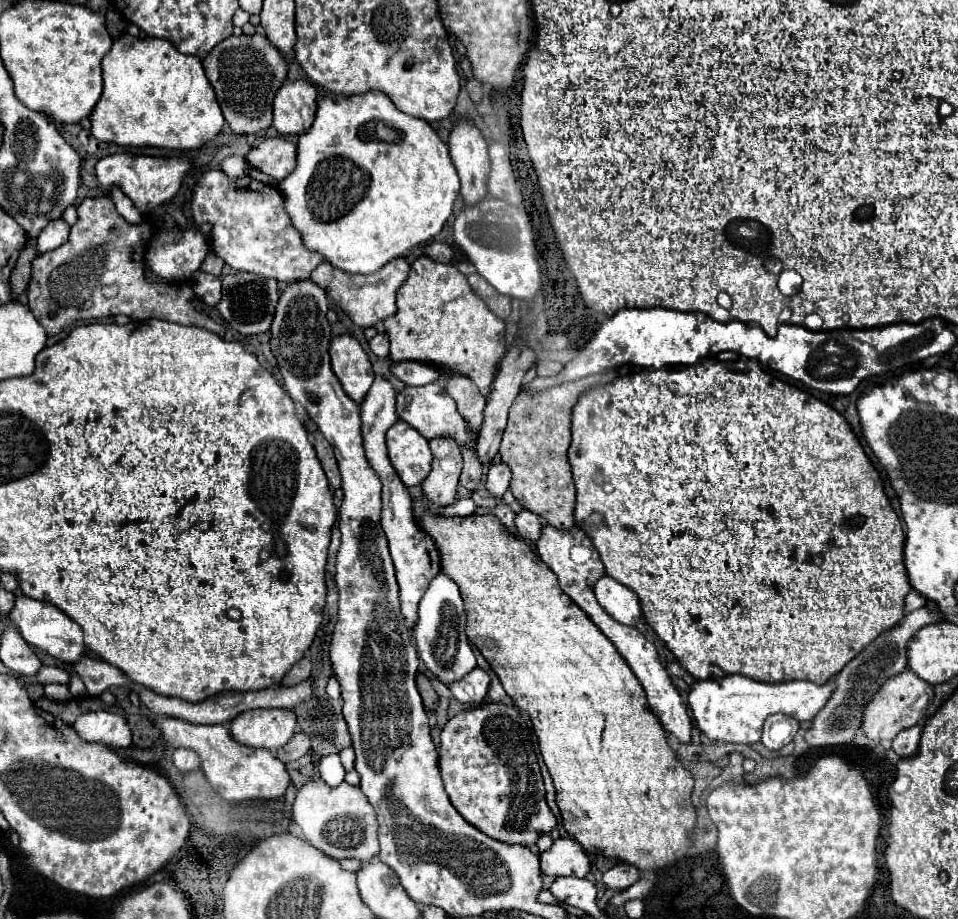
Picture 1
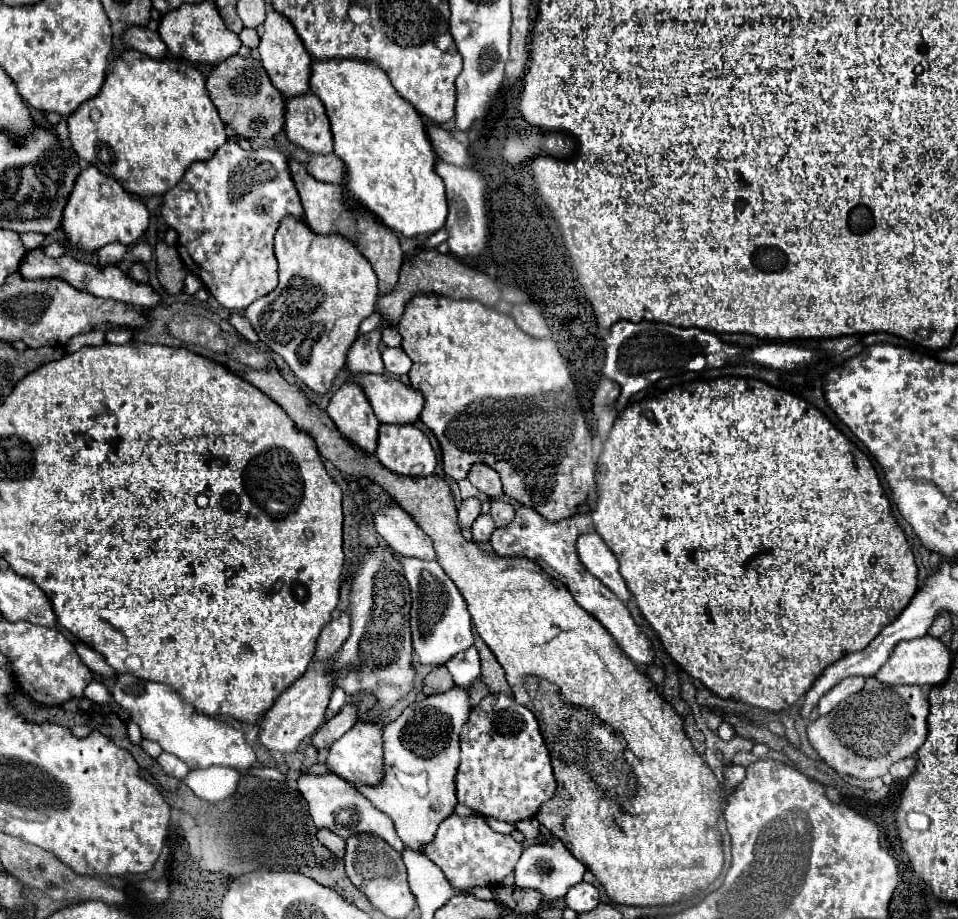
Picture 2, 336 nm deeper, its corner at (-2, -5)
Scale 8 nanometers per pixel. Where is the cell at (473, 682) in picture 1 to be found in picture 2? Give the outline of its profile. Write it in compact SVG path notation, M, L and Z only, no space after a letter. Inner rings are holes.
M470 646L468 650L452 656L446 662L446 668L450 670L456 686L470 686L480 676L480 658L478 650Z

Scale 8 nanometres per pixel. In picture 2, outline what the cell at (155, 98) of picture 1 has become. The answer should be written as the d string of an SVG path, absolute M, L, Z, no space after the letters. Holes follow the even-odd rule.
M136 50L124 52L120 60L112 60L112 68L102 90L68 118L68 130L72 148L84 162L96 166L102 174L116 178L130 194L140 198L168 192L180 182L192 162L212 158L214 152L228 140L224 122L220 120L206 90L206 78L198 68L170 58L152 60ZM96 111L100 112L100 116L94 118L92 114Z

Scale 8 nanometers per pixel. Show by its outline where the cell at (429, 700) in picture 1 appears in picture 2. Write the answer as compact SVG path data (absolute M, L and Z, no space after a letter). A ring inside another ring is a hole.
M438 666L426 676L426 680L424 680L424 694L430 696L430 694L448 692L452 686L454 686L454 680L452 680L448 668L446 666Z

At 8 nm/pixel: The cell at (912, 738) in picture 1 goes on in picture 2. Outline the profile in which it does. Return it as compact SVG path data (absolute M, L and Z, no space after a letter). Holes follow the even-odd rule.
M904 758L890 768L890 774L894 780L906 780L908 776L914 774L914 770L916 770L916 758Z

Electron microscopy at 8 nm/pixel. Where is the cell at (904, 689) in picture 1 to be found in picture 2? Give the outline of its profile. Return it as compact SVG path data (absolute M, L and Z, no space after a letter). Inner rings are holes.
M868 678L862 692L850 696L848 700L842 700L826 716L812 720L806 726L806 736L812 748L818 752L818 756L838 774L862 780L874 780L882 778L896 760L916 754L916 750L926 740L926 728L928 728L926 718L928 718L928 698L920 686L888 686L880 684L876 678Z

